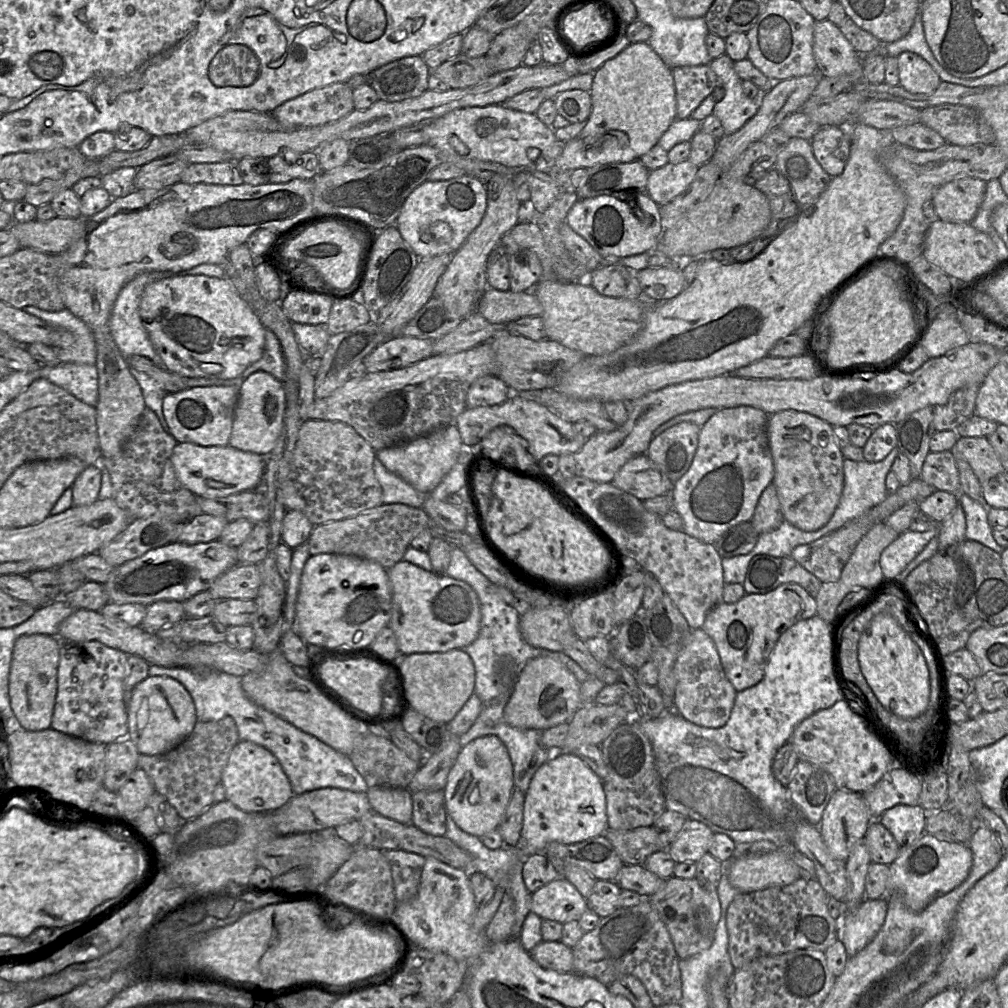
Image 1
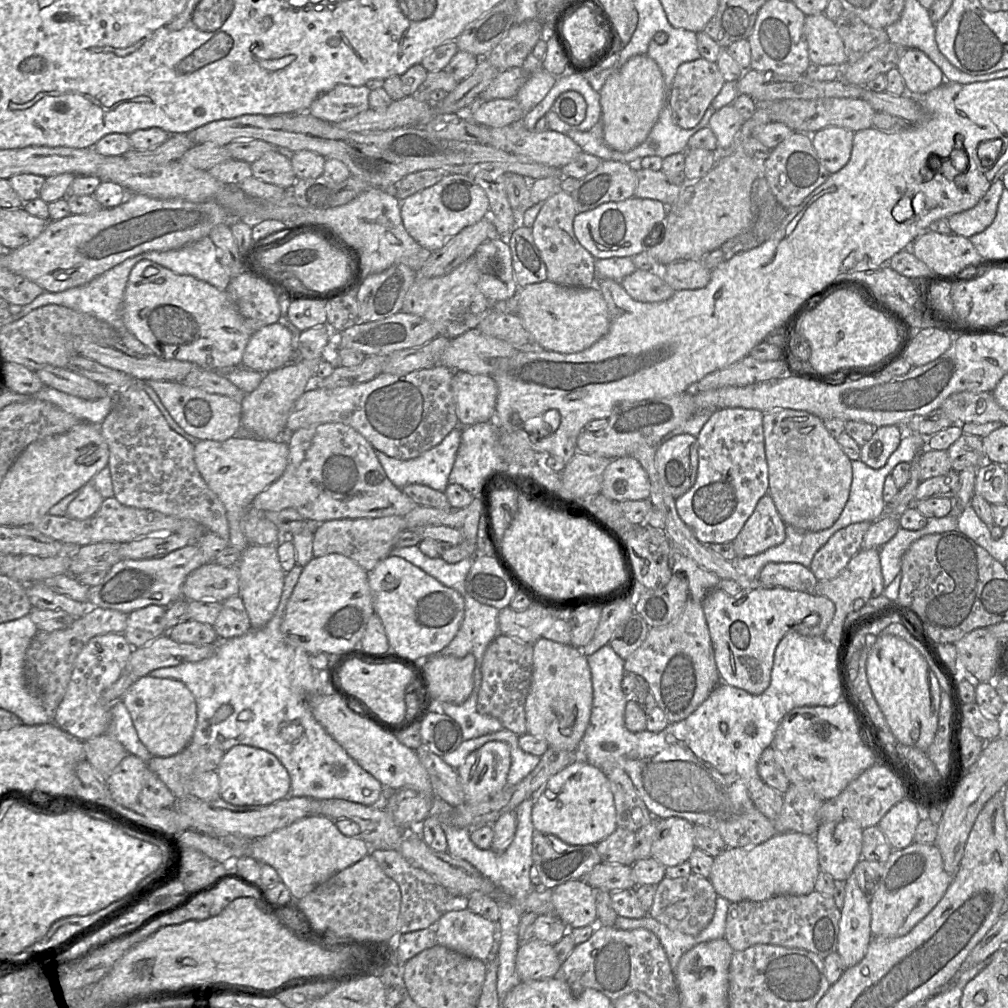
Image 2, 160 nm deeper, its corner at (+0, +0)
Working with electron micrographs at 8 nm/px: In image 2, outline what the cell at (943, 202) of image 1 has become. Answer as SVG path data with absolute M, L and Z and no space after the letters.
M1001 179L995 180L984 197L973 208L949 217L947 220L952 233L970 238L987 229L996 217L1004 188Z

